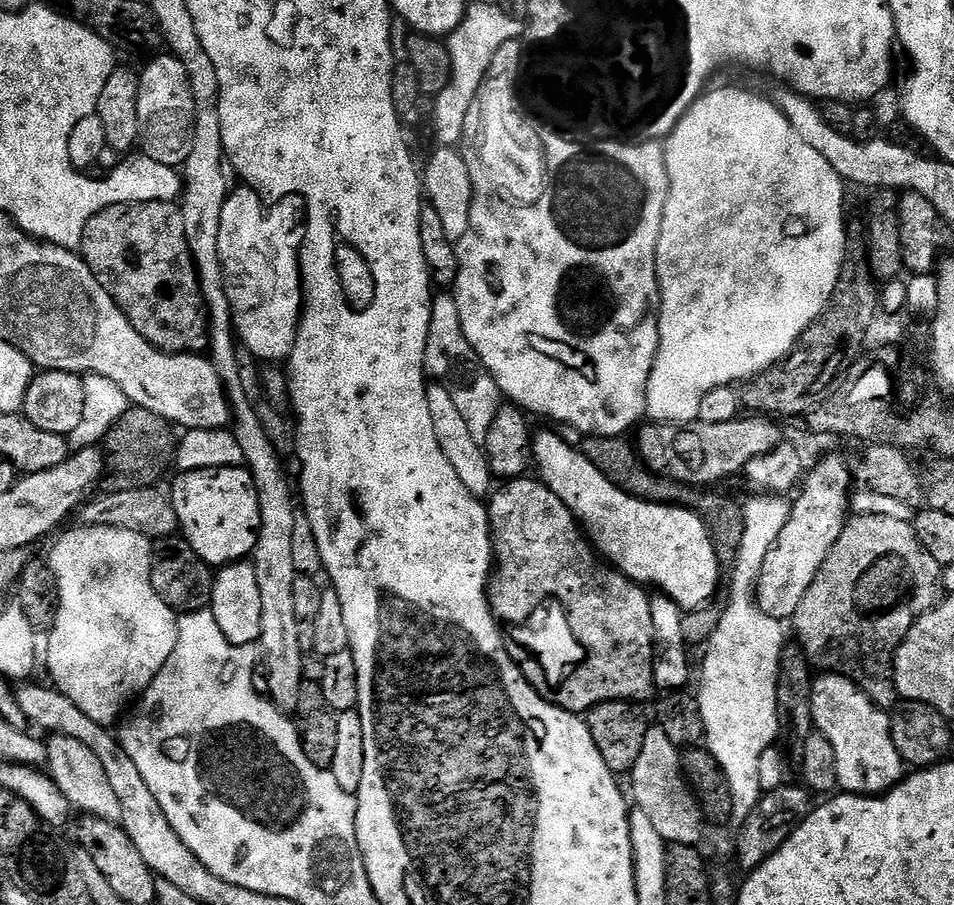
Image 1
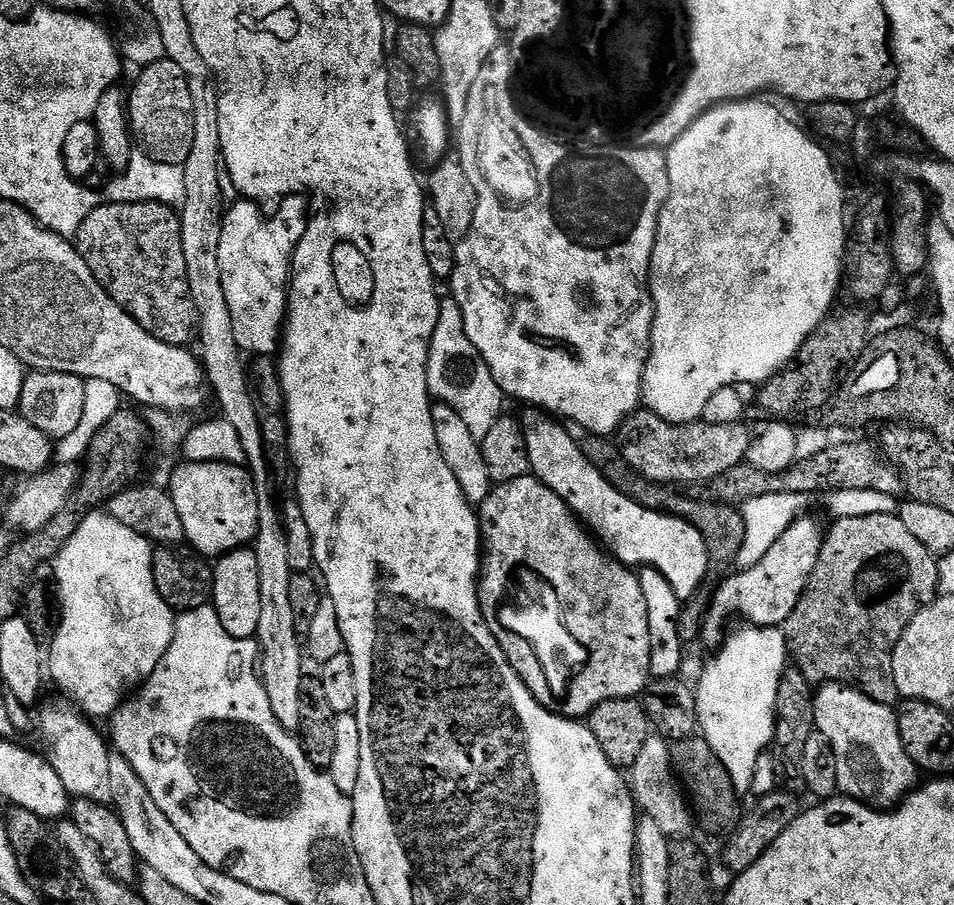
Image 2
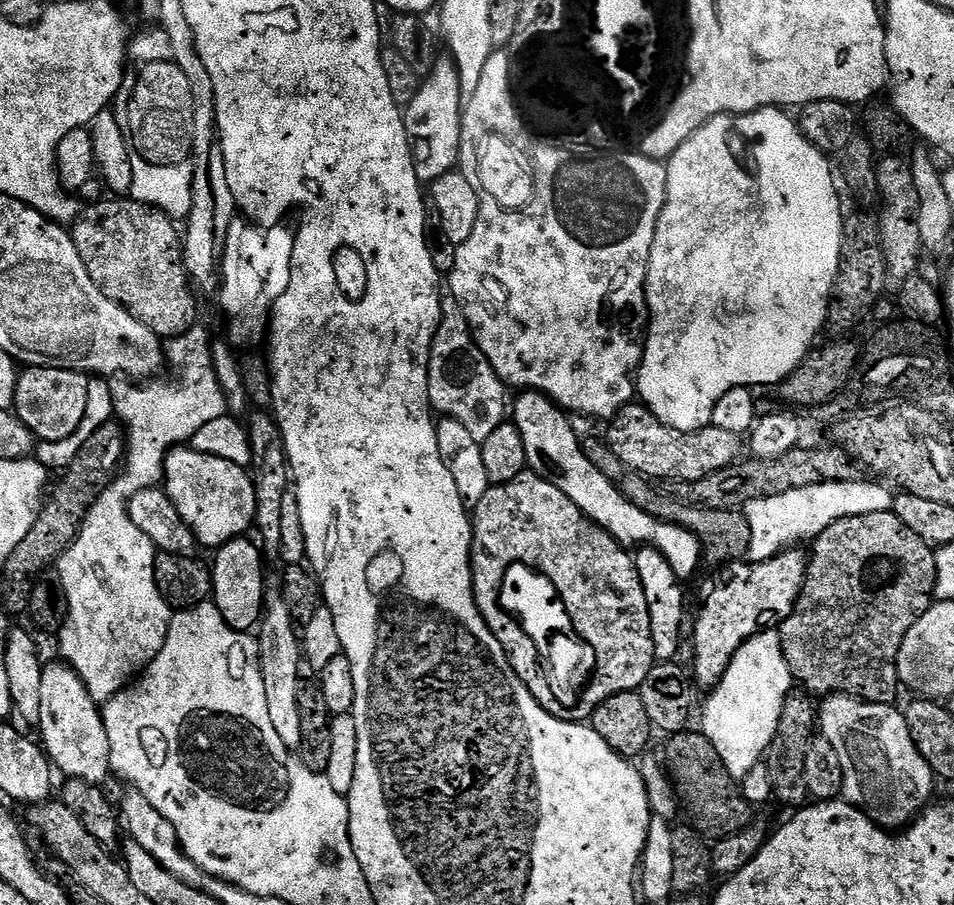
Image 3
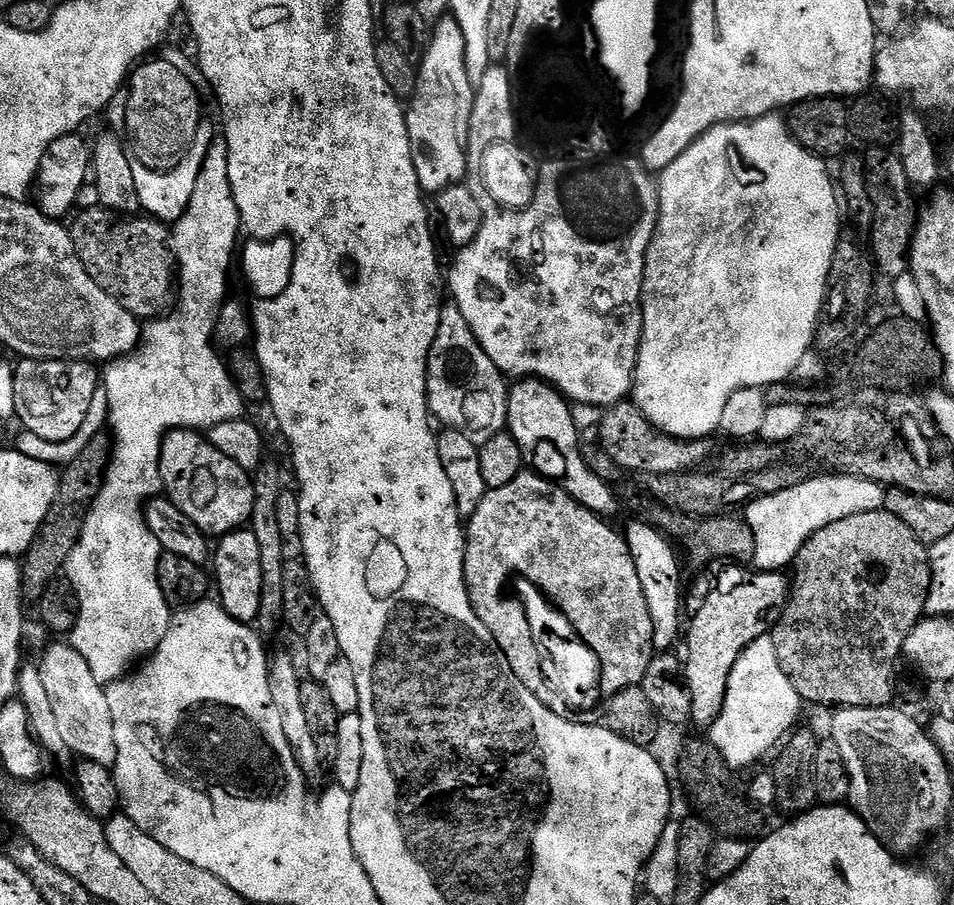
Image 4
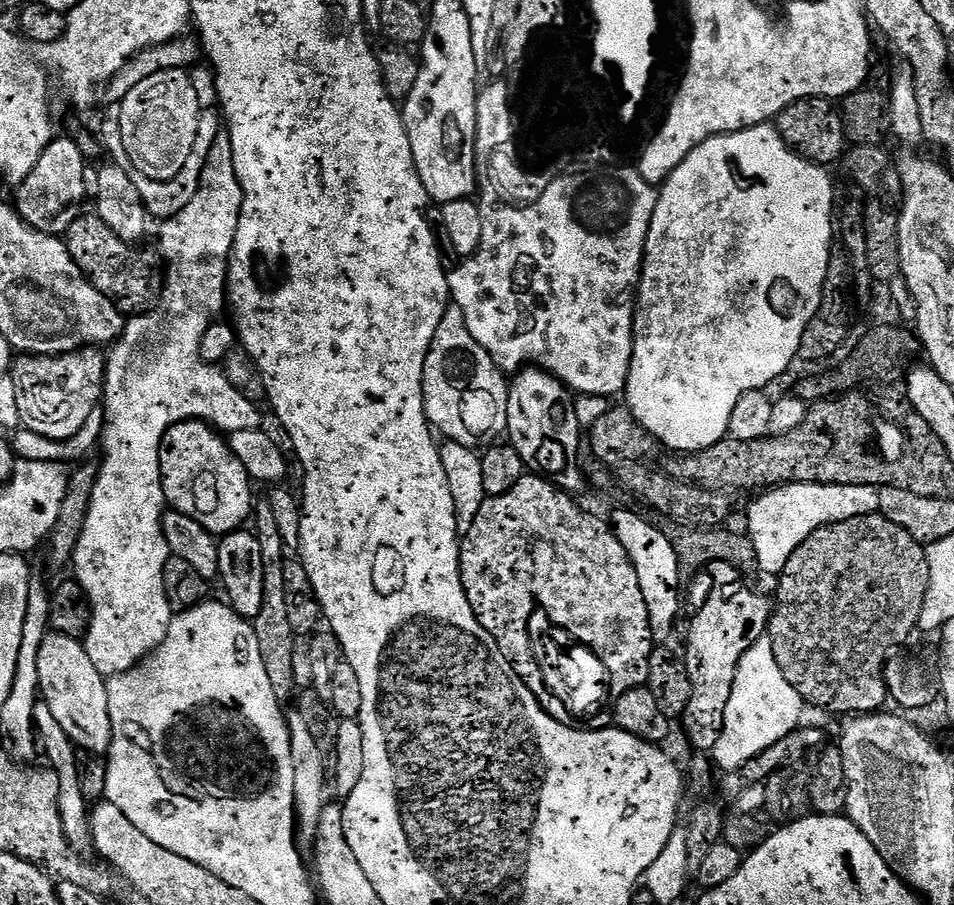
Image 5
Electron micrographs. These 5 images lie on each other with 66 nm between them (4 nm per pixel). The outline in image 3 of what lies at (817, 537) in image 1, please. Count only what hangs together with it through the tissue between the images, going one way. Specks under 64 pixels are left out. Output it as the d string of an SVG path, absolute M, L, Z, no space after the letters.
M793 546L769 560L737 562L727 565L721 571L724 573L721 574L720 581L713 586L712 593L709 594L708 601L705 602L704 609L696 620L696 629L692 632L692 648L696 651L694 680L701 689L715 688L716 683L724 677L724 672L730 666L734 654L746 641L754 638L759 632L779 629L780 623L794 610L808 569L808 556L800 553L800 550L799 547Z

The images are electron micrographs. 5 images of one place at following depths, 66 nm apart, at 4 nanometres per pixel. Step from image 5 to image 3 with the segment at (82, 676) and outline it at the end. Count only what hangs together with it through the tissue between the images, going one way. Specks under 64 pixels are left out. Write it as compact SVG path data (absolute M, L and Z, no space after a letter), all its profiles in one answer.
M48 662L43 665L41 722L38 727L38 732L44 735L42 747L57 773L65 772L63 775L69 780L103 785L104 779L112 772L112 763L110 762L110 738L106 734L101 705L90 698L78 673L63 662L55 663Z

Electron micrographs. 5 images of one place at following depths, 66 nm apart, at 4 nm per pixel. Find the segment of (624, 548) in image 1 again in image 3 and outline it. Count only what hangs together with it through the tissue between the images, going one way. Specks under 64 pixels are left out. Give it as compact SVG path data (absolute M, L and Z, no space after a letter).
M524 390L519 393L516 405L511 405L510 420L516 425L518 434L522 434L522 446L526 446L528 468L550 481L582 514L586 514L602 530L606 530L625 546L651 546L664 556L666 562L681 578L692 576L696 567L702 564L702 549L698 538L676 524L666 524L655 520L650 514L638 510L610 483L606 474L598 474L598 470L586 458L584 445L574 434L569 413L556 404L543 392Z

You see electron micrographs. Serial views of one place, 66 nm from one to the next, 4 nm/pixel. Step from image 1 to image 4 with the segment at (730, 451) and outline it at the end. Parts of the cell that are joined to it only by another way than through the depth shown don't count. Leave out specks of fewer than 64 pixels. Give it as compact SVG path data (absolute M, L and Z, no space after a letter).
M621 402L611 405L610 410L605 411L604 420L598 429L598 443L600 447L610 454L610 458L625 473L644 472L648 476L657 476L658 474L683 474L685 472L694 472L705 467L704 463L712 456L712 440L705 438L702 440L680 440L676 436L666 434L658 430L642 414L642 410L635 402Z

